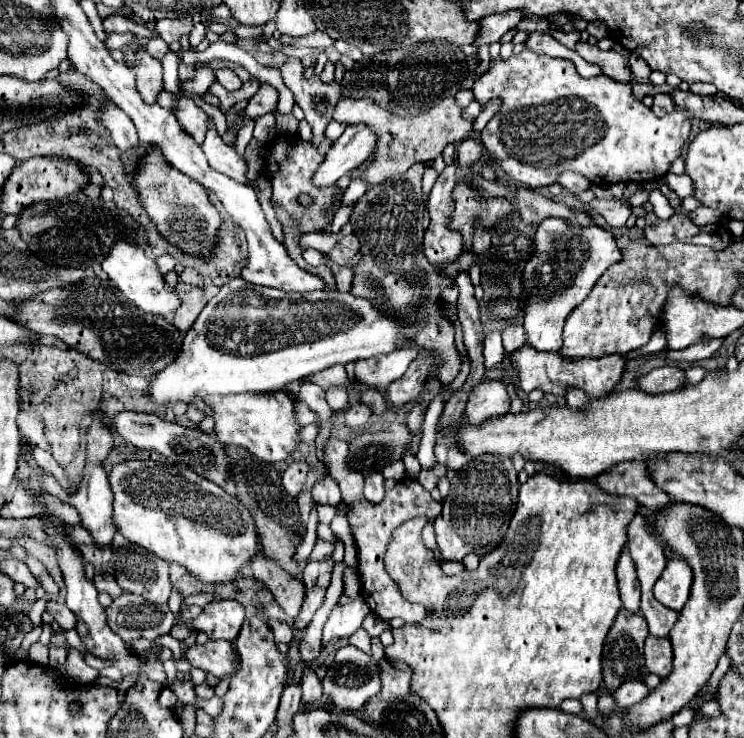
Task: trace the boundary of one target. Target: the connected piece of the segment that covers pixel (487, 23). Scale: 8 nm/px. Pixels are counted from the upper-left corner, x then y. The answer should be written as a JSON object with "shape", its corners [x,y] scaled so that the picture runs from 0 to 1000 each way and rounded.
{"shape":[[[684,14],[679,19],[660,19],[660,22],[652,22],[647,27],[647,38],[644,38],[644,46],[636,57],[638,65],[649,62],[649,60],[663,60],[663,57],[671,57],[671,51],[687,41],[690,35],[695,35],[700,27],[703,27],[703,14]]]}

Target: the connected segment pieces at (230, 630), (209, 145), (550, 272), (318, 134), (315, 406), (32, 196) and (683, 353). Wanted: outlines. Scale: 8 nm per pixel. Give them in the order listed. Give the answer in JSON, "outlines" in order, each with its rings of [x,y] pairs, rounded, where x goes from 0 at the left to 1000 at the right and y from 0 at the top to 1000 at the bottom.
{"outlines":[[[[289,813],[278,818],[265,840],[251,848],[234,847],[228,859],[239,869],[251,866],[259,852],[276,856],[284,867],[313,870],[329,840],[329,824],[316,813]]],[[[281,163],[281,176],[278,176],[278,187],[276,192],[270,195],[270,203],[273,209],[278,211],[278,220],[286,230],[292,233],[300,233],[305,238],[310,238],[313,244],[319,247],[327,247],[327,249],[335,249],[329,244],[329,233],[332,233],[332,222],[329,222],[329,214],[321,211],[310,198],[305,198],[297,184],[292,182],[289,176],[289,168],[286,163]]],[[[735,295],[719,314],[719,344],[703,360],[703,398],[708,401],[703,417],[703,444],[706,444],[706,469],[719,472],[722,477],[751,477],[754,474],[754,450],[765,423],[778,415],[786,401],[800,388],[802,377],[827,355],[837,352],[835,339],[827,331],[827,322],[813,309],[797,304],[781,312],[781,306],[765,306],[751,295]]],[[[386,79],[378,89],[386,119],[397,127],[399,144],[407,146],[410,163],[421,173],[418,195],[429,201],[437,190],[437,173],[448,163],[448,144],[453,141],[453,133],[458,133],[458,119],[456,111],[434,114],[426,100],[410,106],[407,98],[410,89],[402,79]]],[[[405,520],[402,542],[410,545],[429,564],[429,572],[445,566],[445,561],[448,561],[448,556],[442,553],[442,547],[437,542],[437,528],[426,520]]],[[[47,211],[36,220],[26,220],[23,230],[12,238],[12,247],[7,247],[7,268],[1,268],[1,279],[7,279],[9,290],[28,290],[42,276],[50,274],[71,274],[95,263],[109,260],[120,249],[120,238],[112,228],[106,228],[101,220],[90,220],[82,214],[63,214],[63,211]]],[[[972,458],[956,461],[950,465],[940,463],[918,474],[898,474],[897,485],[907,489],[935,491],[957,484],[969,470]]]]}

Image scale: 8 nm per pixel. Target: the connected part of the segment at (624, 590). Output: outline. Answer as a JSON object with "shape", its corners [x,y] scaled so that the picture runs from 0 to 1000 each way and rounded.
{"shape":[[[840,743],[832,764],[829,764],[829,786],[832,786],[832,802],[837,813],[837,824],[856,832],[859,829],[859,813],[862,813],[862,794],[853,778],[853,762],[845,753],[845,745]]]}

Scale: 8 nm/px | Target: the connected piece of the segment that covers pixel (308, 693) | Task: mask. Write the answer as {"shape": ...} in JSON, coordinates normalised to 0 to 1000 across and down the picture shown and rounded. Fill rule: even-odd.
{"shape":[[[418,905],[407,908],[402,927],[405,927],[405,935],[407,935],[407,954],[418,954],[418,951],[426,951],[431,946],[434,932],[431,932],[426,913]]]}

